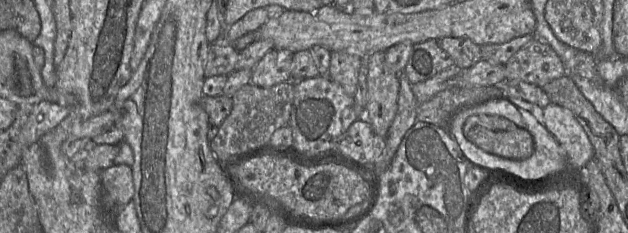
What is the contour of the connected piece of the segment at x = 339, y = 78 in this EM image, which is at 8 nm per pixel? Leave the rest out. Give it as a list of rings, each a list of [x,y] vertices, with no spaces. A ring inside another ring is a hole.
[[[332,51],[328,77],[339,84],[345,93],[354,97],[358,73],[363,59],[342,51]]]

